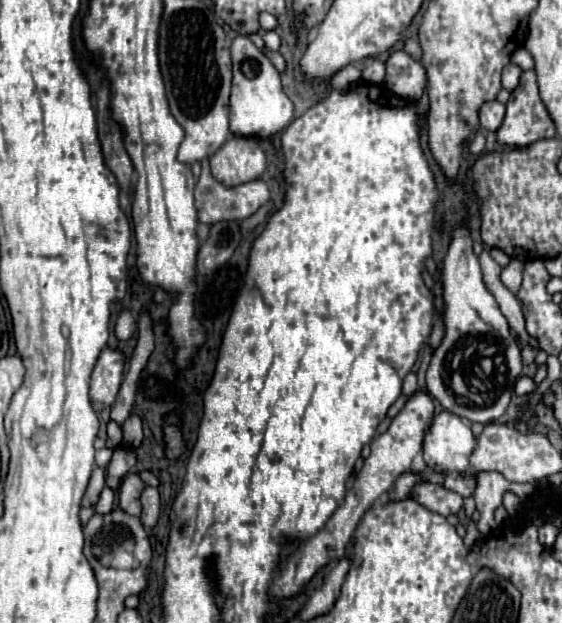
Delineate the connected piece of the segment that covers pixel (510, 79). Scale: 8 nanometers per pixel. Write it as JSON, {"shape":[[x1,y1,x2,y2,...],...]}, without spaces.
{"shape":[[506,64,506,68,502,70,502,86,512,92,518,86,520,74,522,74,522,70,516,64]]}

